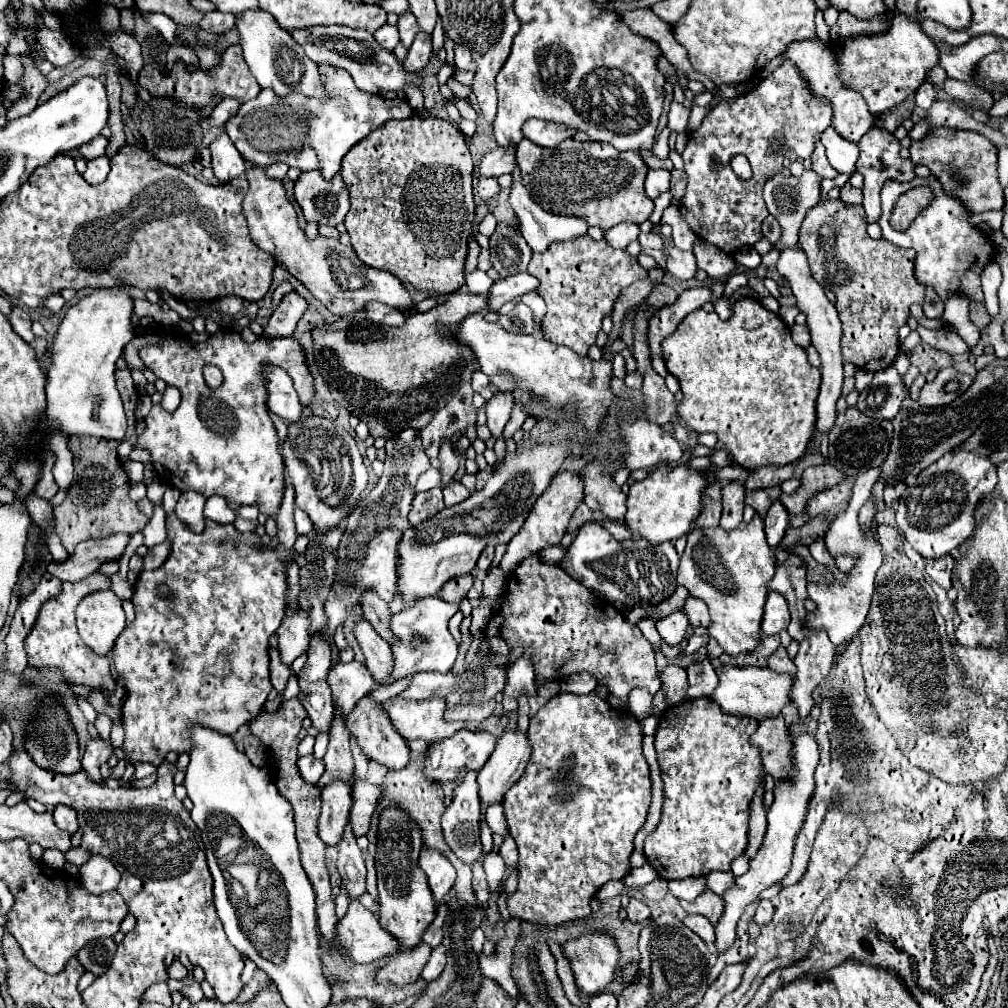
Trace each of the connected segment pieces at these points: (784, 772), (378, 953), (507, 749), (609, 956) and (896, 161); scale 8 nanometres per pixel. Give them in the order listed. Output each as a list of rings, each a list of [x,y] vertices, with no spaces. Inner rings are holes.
[[[783,715],[761,719],[757,731],[749,739],[751,745],[759,749],[767,775],[771,775],[775,781],[783,781],[791,775],[793,737]]]
[[[357,899],[349,903],[345,919],[339,921],[337,939],[341,951],[351,955],[357,963],[383,961],[383,957],[399,949],[399,941],[379,925],[379,917]]]
[[[515,729],[505,731],[499,737],[493,755],[477,775],[483,809],[487,809],[491,803],[501,803],[507,789],[523,775],[529,757],[531,745],[527,733]]]
[[[593,929],[593,931],[583,933],[577,939],[565,941],[561,945],[561,951],[571,963],[575,985],[581,993],[595,995],[595,993],[607,989],[613,983],[615,973],[617,973],[617,961],[619,961],[619,949],[617,949],[617,943],[615,943],[613,935],[609,935],[605,931],[599,931],[599,929]]]
[[[873,127],[865,137],[859,141],[859,159],[857,159],[857,171],[865,177],[865,187],[863,187],[863,209],[867,213],[869,223],[877,223],[877,217],[881,217],[881,201],[879,193],[885,181],[897,179],[897,181],[911,181],[915,179],[915,165],[909,159],[903,159],[899,155],[901,143],[899,139],[879,127]]]

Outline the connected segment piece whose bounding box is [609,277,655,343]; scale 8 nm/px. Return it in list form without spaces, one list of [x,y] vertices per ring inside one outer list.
[[[645,277],[645,279],[641,279],[641,281],[635,281],[633,285],[629,285],[629,289],[625,289],[625,291],[621,293],[621,297],[619,297],[617,305],[615,305],[615,311],[613,311],[613,325],[615,325],[615,327],[613,327],[611,335],[609,335],[609,343],[613,343],[613,341],[619,337],[621,321],[623,321],[625,311],[627,311],[629,307],[633,307],[633,305],[639,305],[639,303],[651,293],[653,285],[655,285],[655,283],[653,283],[649,277]]]

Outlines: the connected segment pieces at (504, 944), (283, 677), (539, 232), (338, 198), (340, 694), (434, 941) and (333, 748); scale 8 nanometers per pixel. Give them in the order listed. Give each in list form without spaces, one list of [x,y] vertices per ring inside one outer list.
[[[511,919],[507,925],[507,937],[499,943],[499,949],[491,955],[491,957],[485,957],[481,955],[479,958],[479,965],[481,973],[485,977],[491,977],[495,979],[497,983],[501,983],[501,987],[511,995],[511,997],[517,997],[517,987],[515,987],[515,981],[511,977],[511,971],[509,971],[509,965],[511,965],[511,951],[515,947],[515,941],[521,933],[521,927],[519,927],[519,921]]]
[[[275,647],[269,649],[269,657],[271,657],[271,683],[277,691],[283,691],[285,685],[287,685],[287,679],[291,675],[291,669],[287,665],[281,663],[281,657],[279,657],[279,651]]]
[[[517,167],[511,175],[513,175],[513,189],[509,195],[509,203],[521,223],[519,231],[533,253],[545,251],[553,241],[567,241],[587,233],[587,225],[583,219],[561,217],[543,211],[529,197],[527,189],[521,185],[521,171]]]
[[[317,171],[301,173],[295,183],[295,199],[307,221],[331,227],[341,223],[349,211],[349,191],[341,173],[331,181],[325,181]]]
[[[339,661],[329,669],[327,681],[333,691],[335,707],[341,709],[341,713],[345,715],[349,715],[351,709],[357,705],[357,701],[363,699],[375,685],[373,677],[359,661],[351,661],[351,663]]]
[[[439,905],[433,923],[427,927],[427,931],[425,931],[423,937],[421,937],[423,943],[427,943],[427,945],[431,945],[431,947],[437,947],[437,945],[441,943],[441,939],[443,939],[443,929],[441,929],[441,927],[443,927],[445,915],[447,915],[447,905]]]
[[[335,713],[335,719],[331,723],[331,741],[329,741],[329,749],[323,761],[327,769],[319,781],[321,787],[333,781],[349,783],[353,779],[353,757],[349,749],[349,731],[345,729],[345,721],[339,717],[339,713]]]

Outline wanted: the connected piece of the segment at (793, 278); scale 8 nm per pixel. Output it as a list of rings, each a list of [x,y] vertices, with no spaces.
[[[785,247],[785,251],[781,251],[781,257],[777,261],[777,271],[783,279],[789,281],[793,295],[797,297],[797,307],[801,309],[801,313],[807,315],[807,327],[811,331],[811,345],[819,351],[821,355],[821,389],[819,389],[819,397],[817,397],[817,405],[815,405],[815,433],[813,439],[807,447],[809,453],[813,453],[817,449],[817,439],[825,433],[831,431],[835,417],[837,417],[837,409],[835,403],[841,397],[841,385],[843,385],[843,355],[841,355],[841,321],[837,315],[835,305],[825,297],[823,287],[811,277],[809,265],[807,265],[807,257],[805,253],[797,247]]]

